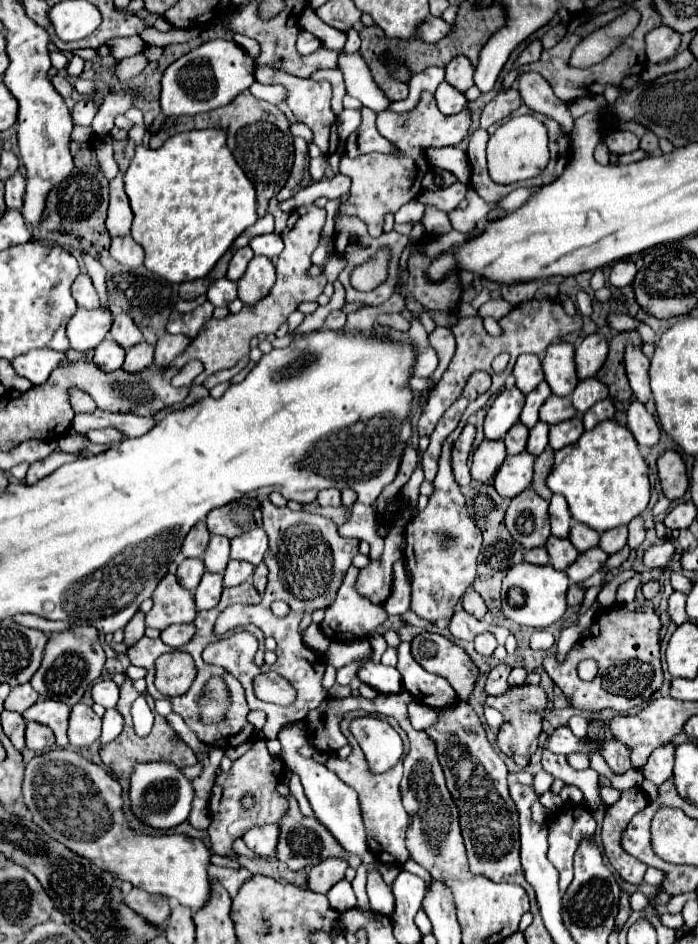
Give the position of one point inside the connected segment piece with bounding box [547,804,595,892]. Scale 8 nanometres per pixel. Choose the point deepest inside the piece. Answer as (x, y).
(571, 824)

